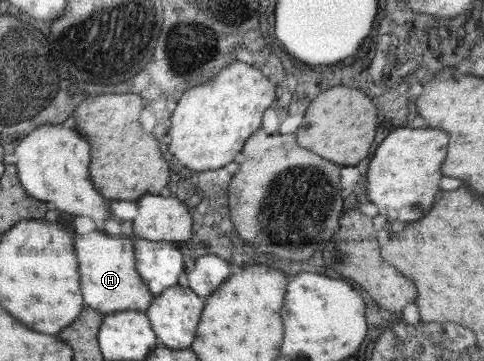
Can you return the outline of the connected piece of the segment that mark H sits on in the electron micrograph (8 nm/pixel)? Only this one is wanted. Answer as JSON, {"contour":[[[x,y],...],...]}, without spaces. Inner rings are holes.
{"contour":[[[93,231],[86,236],[76,236],[74,252],[78,258],[80,290],[84,306],[103,315],[122,311],[142,311],[148,309],[153,297],[135,269],[133,241],[124,235],[107,235]]]}

